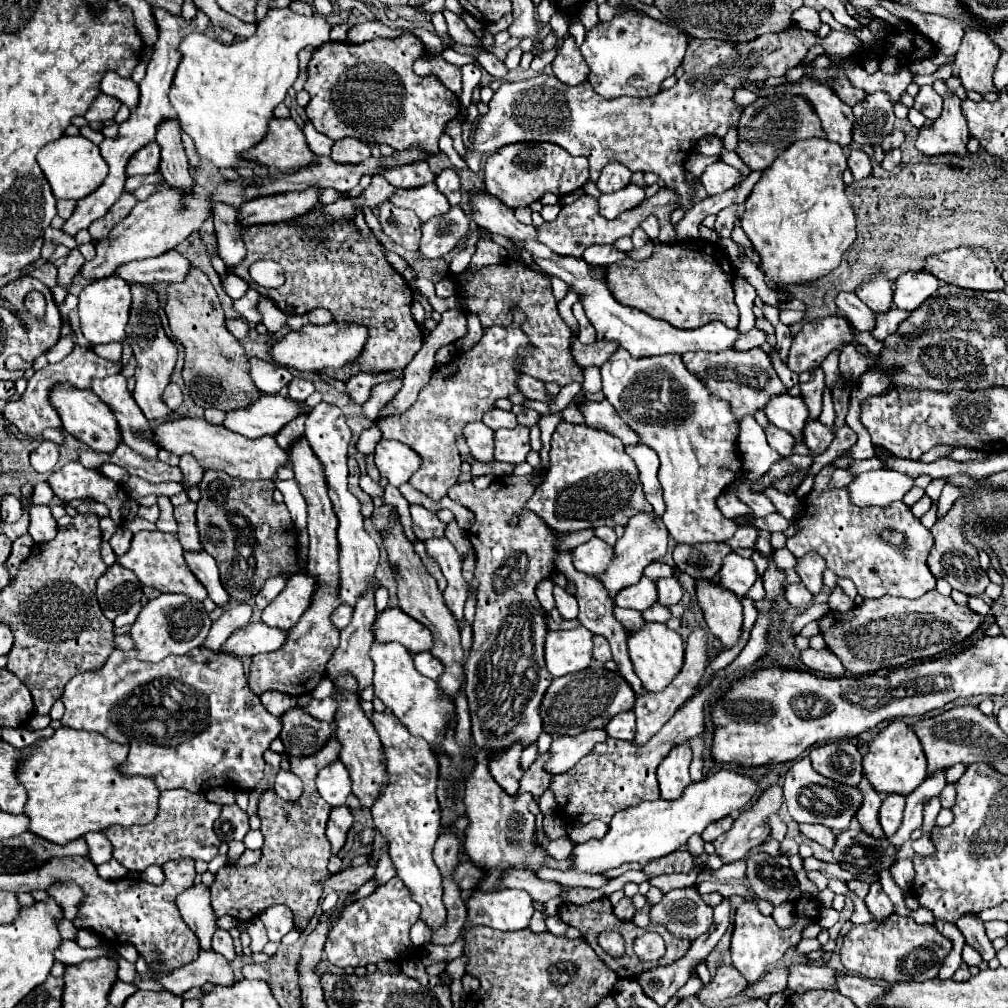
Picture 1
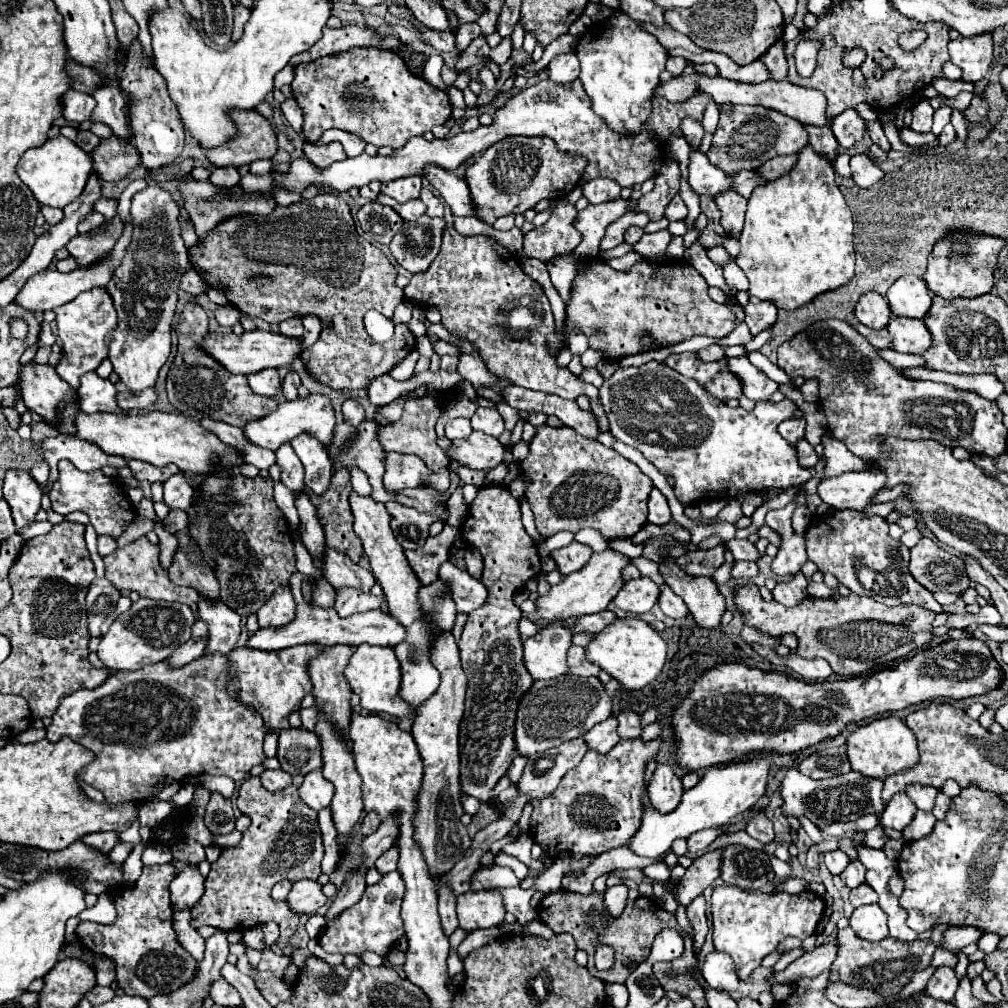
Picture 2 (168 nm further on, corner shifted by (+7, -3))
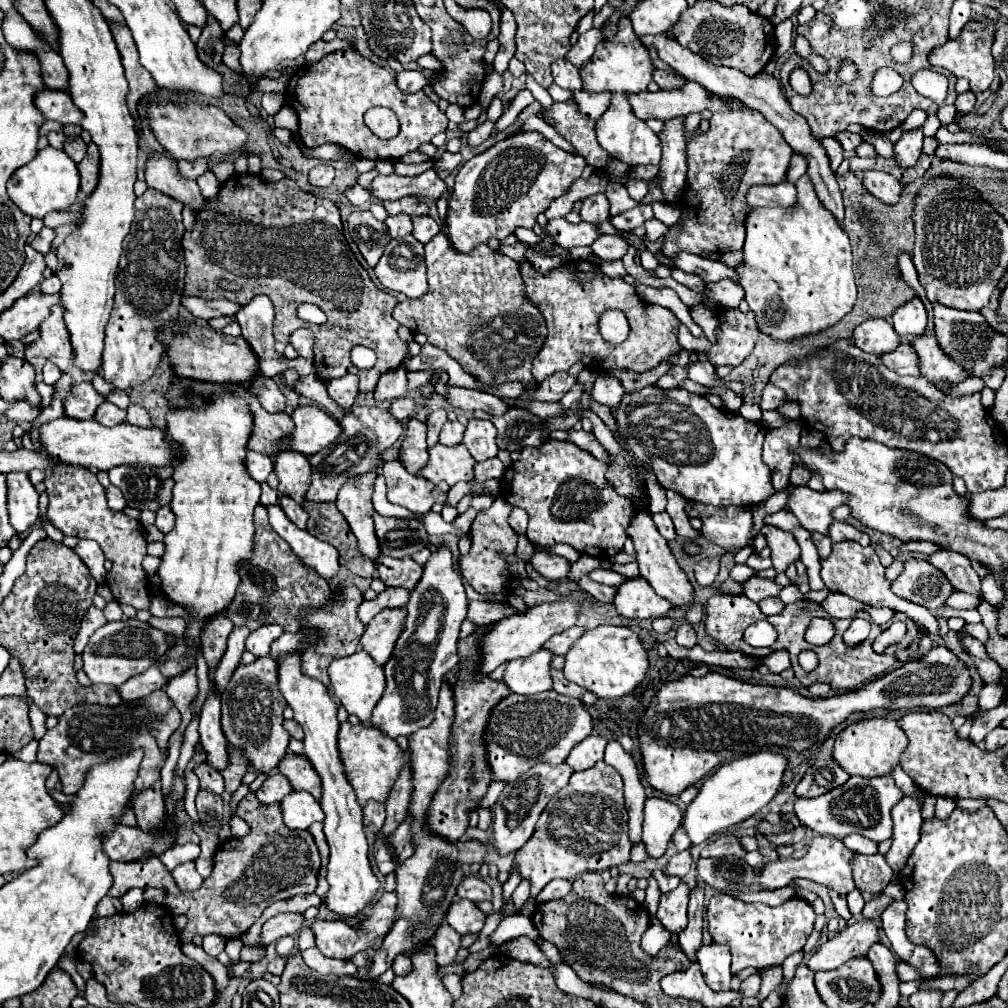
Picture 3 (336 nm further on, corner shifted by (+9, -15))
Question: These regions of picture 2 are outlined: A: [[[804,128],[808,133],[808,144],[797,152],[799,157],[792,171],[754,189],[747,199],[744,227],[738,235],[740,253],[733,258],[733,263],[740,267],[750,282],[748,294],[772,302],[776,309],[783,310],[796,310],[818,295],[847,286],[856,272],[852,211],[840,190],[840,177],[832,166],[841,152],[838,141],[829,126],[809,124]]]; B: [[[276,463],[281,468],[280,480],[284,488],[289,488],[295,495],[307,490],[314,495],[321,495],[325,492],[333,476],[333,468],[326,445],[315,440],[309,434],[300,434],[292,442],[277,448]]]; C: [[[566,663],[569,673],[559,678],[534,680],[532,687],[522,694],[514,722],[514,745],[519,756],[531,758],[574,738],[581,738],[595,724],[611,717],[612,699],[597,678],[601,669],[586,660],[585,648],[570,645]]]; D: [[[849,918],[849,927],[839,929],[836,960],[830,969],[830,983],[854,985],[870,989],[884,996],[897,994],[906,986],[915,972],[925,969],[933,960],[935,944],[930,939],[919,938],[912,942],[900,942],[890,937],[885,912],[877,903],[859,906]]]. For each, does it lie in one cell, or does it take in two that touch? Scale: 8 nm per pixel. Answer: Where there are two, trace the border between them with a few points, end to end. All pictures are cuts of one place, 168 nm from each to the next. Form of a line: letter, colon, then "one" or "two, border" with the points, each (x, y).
A: two, border (807, 146), (809, 145), (831, 163)
B: two, border (289, 442), (303, 467), (303, 484), (306, 489)
C: two, border (569, 673), (583, 677), (590, 675), (596, 677)
D: two, border (849, 926), (859, 937), (868, 941), (879, 940), (889, 935)

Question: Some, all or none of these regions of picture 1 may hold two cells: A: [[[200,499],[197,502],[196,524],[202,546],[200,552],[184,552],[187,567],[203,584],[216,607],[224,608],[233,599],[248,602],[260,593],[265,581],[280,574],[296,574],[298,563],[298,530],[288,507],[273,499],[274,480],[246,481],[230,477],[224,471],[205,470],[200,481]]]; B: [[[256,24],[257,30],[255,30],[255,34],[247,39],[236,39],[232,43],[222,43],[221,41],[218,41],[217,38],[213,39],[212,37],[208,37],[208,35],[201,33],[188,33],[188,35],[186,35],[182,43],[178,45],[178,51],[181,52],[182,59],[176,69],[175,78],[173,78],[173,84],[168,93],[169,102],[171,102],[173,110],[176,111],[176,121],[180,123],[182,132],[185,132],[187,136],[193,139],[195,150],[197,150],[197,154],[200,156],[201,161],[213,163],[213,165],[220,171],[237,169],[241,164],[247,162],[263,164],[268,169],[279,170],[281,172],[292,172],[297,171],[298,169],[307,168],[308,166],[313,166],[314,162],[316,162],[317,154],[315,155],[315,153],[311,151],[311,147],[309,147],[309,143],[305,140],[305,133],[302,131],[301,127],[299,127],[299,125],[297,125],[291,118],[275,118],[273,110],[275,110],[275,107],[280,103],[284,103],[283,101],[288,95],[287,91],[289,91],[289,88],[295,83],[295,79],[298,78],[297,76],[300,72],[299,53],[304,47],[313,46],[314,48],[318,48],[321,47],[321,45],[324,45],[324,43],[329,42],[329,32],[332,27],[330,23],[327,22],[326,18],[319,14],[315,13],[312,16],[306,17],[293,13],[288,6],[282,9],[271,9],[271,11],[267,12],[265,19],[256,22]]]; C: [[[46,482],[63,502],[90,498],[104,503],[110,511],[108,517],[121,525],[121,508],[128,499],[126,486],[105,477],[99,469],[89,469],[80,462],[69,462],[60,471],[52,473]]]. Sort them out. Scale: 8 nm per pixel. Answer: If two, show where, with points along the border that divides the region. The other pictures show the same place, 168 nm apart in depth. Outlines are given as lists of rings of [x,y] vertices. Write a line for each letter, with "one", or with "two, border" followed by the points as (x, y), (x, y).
A: two, border (202, 550), (213, 558), (222, 587), (231, 598)
B: two, border (274, 117), (268, 123), (268, 129), (263, 138), (242, 155), (247, 161)
C: one

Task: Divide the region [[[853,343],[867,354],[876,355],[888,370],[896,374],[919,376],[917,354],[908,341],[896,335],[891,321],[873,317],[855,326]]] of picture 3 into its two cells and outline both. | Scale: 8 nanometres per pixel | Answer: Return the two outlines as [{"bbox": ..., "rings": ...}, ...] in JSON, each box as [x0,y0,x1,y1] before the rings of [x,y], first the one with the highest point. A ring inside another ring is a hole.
[{"bbox":[853,317,903,357],"rings":[[[873,317],[855,326],[853,343],[867,354],[878,357],[885,352],[892,352],[903,342],[896,335],[891,321],[886,318]]]},{"bbox":[878,341,920,376],"rings":[[[903,341],[892,352],[885,352],[878,355],[882,365],[888,370],[896,372],[896,374],[919,376],[920,369],[917,364],[917,354],[913,351],[908,341]]]}]

